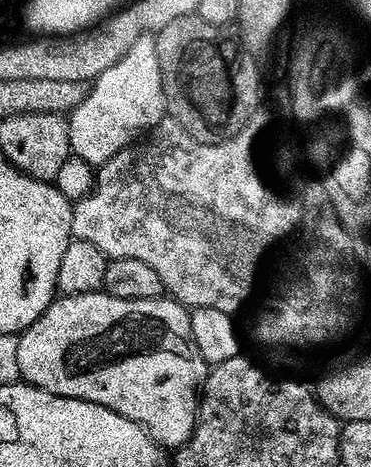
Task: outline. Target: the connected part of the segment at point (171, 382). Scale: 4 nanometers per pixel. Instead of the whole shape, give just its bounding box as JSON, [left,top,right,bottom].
[17,290,207,449]

